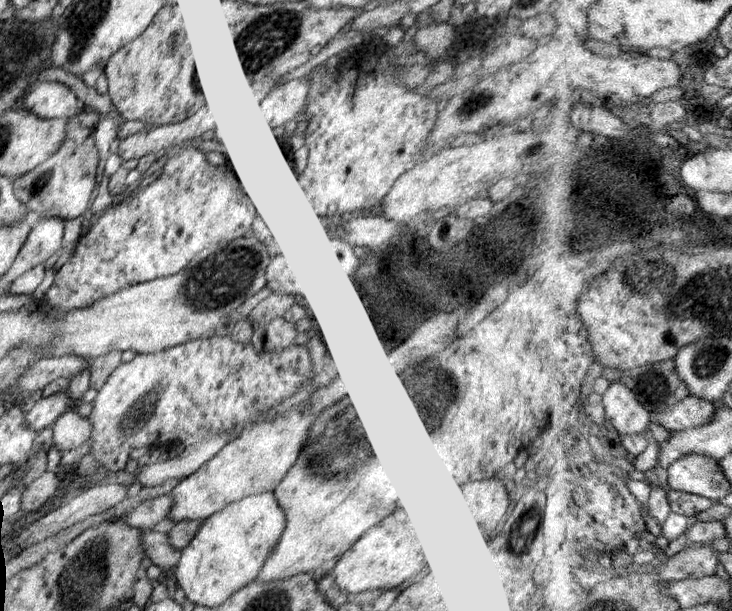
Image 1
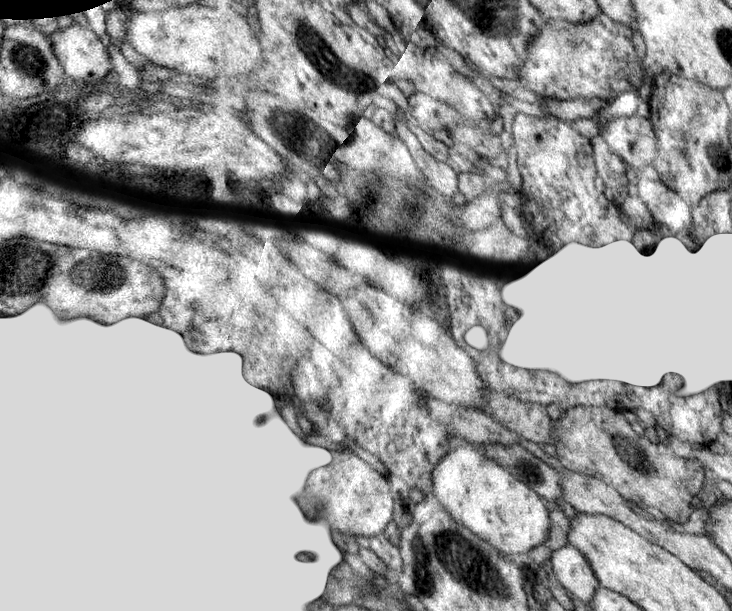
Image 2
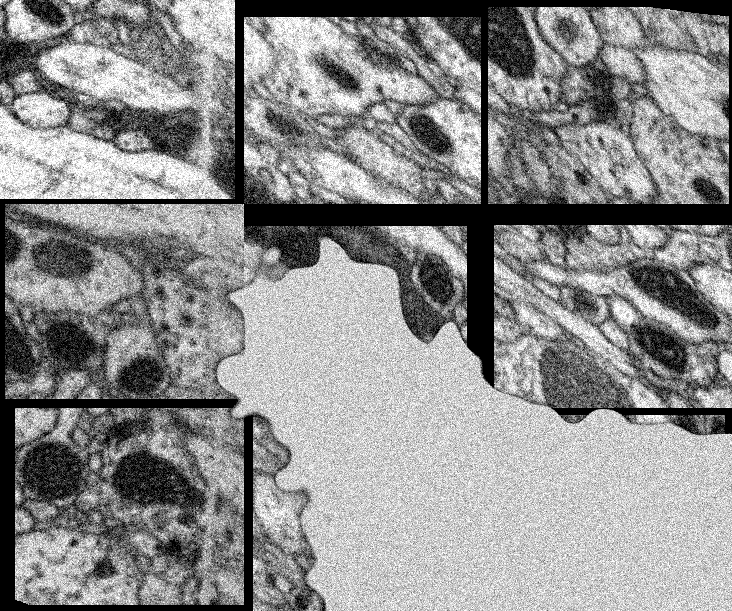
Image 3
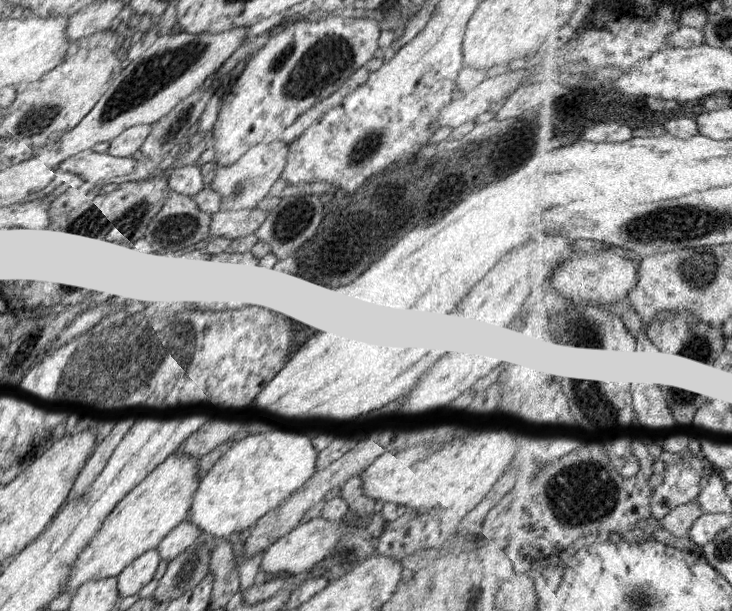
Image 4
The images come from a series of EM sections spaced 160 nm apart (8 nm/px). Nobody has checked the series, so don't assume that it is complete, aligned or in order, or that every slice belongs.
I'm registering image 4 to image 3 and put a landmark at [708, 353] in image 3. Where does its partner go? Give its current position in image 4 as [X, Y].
[14, 286]

